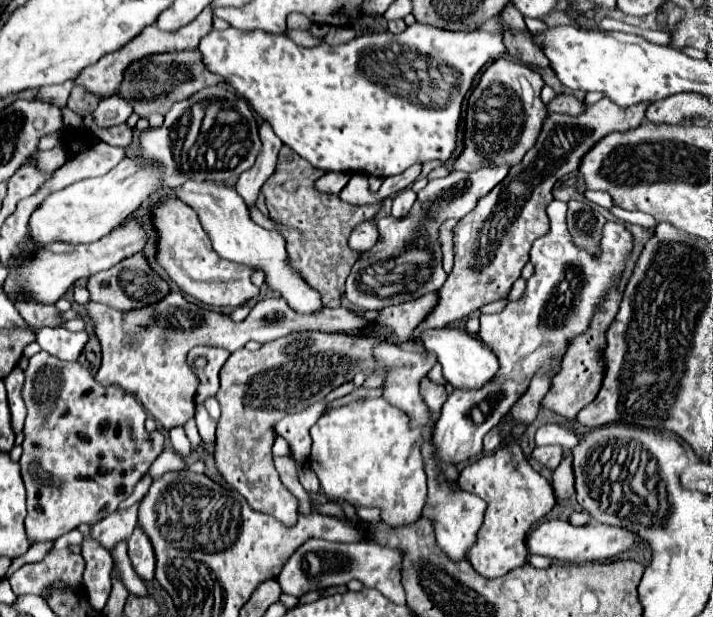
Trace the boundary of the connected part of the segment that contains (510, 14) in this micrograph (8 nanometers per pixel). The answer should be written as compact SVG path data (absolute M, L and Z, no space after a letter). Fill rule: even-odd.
M511 4L503 10L503 24L507 24L507 28L511 30L525 30L525 22L523 16L519 16L519 12L515 12L515 8L511 8Z

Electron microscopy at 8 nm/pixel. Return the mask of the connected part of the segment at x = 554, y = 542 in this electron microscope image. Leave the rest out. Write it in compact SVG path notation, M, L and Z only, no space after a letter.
M547 520L541 522L531 530L529 536L529 550L531 554L539 556L549 556L555 560L567 560L571 564L589 564L589 562L599 562L613 558L621 552L633 550L633 546L641 544L641 538L625 528L617 526L605 526L605 524L587 524L587 526L573 526L569 522L561 520Z

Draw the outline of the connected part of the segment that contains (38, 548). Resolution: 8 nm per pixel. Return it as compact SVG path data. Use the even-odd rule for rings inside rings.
M47 542L33 545L23 556L19 556L19 558L15 558L15 560L11 562L11 566L9 566L9 570L7 570L7 574L5 574L3 578L9 580L9 576L11 576L15 570L19 570L23 564L41 561L45 554L52 548L53 543L54 542Z

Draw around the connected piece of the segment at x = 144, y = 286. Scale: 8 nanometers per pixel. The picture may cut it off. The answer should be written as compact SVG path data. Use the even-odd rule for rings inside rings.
M143 254L129 256L129 258L121 260L119 264L115 264L113 268L97 272L95 276L91 276L87 280L87 290L89 290L93 302L107 304L109 308L115 308L119 312L129 312L129 310L145 308L149 304L155 304L155 302L163 300L171 292L169 282L165 282L159 274L153 272L153 268L147 264Z

